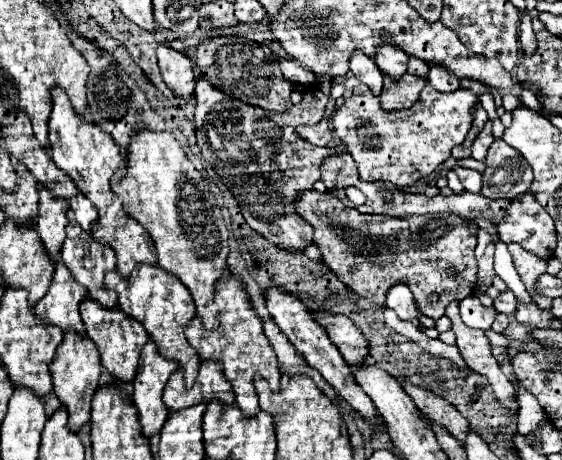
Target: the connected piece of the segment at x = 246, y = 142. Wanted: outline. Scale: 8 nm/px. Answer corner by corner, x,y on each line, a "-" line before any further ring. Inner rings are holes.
204,78
196,82
194,118
196,118
196,140
198,148
202,150
202,156
208,162
210,158
216,158
214,170
218,176
224,176
224,182
228,190
234,194
248,226
280,248
304,250
306,244
312,242
312,226
296,214
292,202
302,190
312,188
314,182
320,180
318,168
322,160
330,154
330,148
312,146
310,142
300,138
296,134
296,128
316,124
322,118
328,100
340,98
342,94
344,84
340,82
332,82
330,96
324,94
320,88
310,92
306,90
298,104
294,104
288,112
278,114
246,104
234,110
234,100
230,96
224,96
-
272,160
284,172
284,182
270,180
-
284,218
288,218
288,230
282,230
286,224

